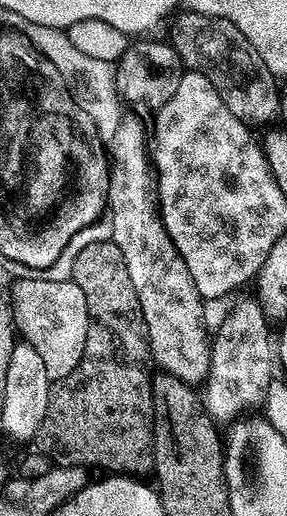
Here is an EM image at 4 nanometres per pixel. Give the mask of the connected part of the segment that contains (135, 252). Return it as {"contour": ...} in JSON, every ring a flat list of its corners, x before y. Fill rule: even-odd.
{"contour":[[120,116,118,125,110,130,108,193,106,204,111,211,110,240,121,247,121,255,125,255,125,267,129,267,129,279,133,279,133,287,137,291,139,306,143,312,143,324,147,326,147,342,151,344,151,355,154,364,162,372,177,375,187,385,199,387,206,382,209,363,211,362,211,342,209,330,203,318,204,298,197,291,197,283,193,283,193,275,189,275,189,267,185,267,185,259,173,247,173,239,163,226,159,216,159,194,157,177,153,172,153,161,149,156,149,129,143,126,139,117]]}

